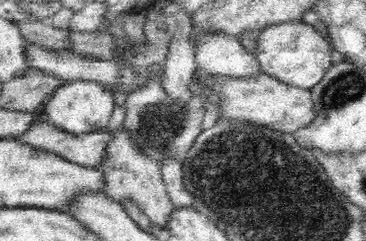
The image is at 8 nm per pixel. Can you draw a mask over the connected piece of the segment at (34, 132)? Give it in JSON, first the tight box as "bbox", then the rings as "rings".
{"bbox":[16,122,118,168],"rings":[[[47,122],[34,123],[26,133],[16,137],[38,149],[45,149],[59,154],[67,161],[78,165],[102,168],[108,158],[108,145],[116,139],[118,132],[101,130],[92,133],[83,133],[77,136],[65,132]]]}

